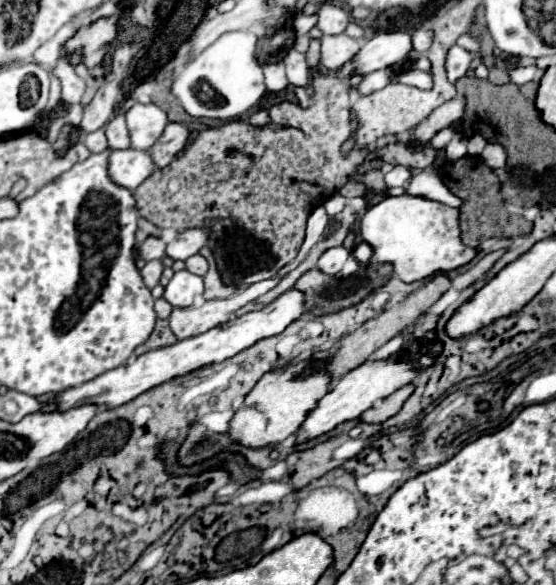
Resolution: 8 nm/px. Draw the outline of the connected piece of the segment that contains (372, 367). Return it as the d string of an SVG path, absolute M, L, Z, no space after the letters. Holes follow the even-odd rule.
M425 343L423 345L423 357L419 361L397 361L397 357L389 357L383 361L367 361L363 365L359 365L357 369L349 371L345 377L341 377L327 395L323 395L323 399L319 399L319 403L315 405L315 409L311 409L307 413L307 419L303 421L303 425L297 431L297 439L295 445L307 443L309 439L315 439L319 435L325 435L329 431L333 431L339 423L357 419L363 411L367 411L373 401L377 399L385 399L391 393L395 393L397 389L401 389L403 385L409 385L421 371L421 367L427 367L435 361L435 357L441 353L441 343ZM427 351L427 355L425 355Z

